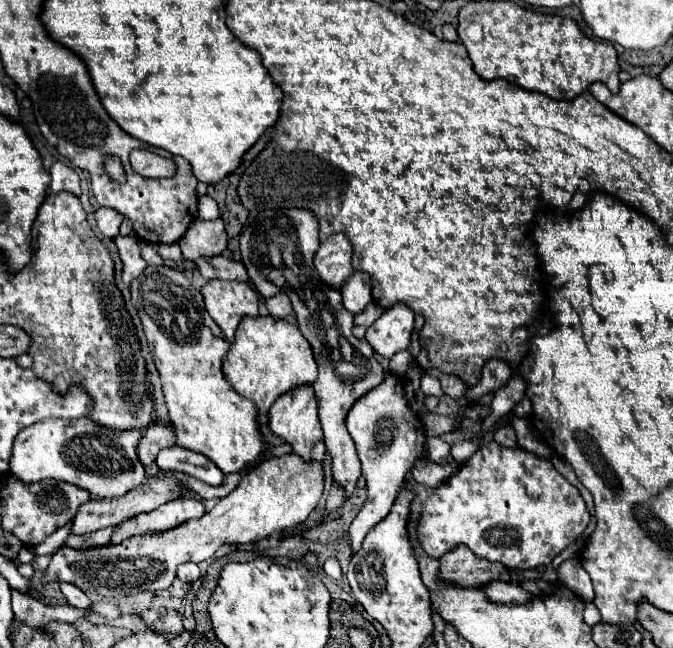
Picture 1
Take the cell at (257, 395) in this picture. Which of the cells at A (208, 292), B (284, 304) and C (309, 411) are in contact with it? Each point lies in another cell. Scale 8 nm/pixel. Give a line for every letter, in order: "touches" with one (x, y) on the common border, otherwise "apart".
A: touches (238, 325)
B: touches (275, 318)
C: touches (286, 393)

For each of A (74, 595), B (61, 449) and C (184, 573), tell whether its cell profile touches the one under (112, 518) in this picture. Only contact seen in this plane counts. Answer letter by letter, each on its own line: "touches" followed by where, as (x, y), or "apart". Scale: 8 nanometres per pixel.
A: apart
B: touches (122, 495)
C: apart

